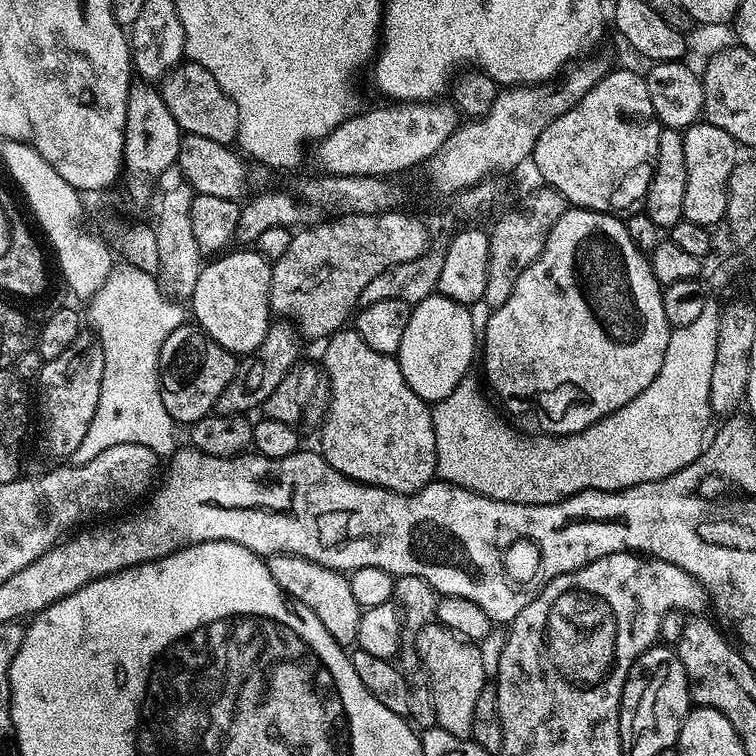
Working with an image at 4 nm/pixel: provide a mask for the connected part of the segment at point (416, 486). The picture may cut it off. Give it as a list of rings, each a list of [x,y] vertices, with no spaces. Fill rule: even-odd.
[[[355,327],[341,328],[327,337],[324,346],[322,367],[328,374],[332,401],[328,403],[328,412],[318,429],[320,455],[326,463],[334,466],[334,470],[360,484],[378,486],[391,492],[421,492],[437,479],[434,422],[429,401],[418,398],[418,394],[410,390],[406,378],[402,378],[400,361],[396,356],[378,354],[378,350],[366,346],[366,342],[362,342],[362,334],[358,334]]]

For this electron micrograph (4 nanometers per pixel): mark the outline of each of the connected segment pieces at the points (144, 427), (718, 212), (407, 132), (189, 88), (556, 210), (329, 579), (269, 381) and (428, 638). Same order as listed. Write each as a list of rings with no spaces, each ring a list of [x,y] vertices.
[[[121,263],[119,266],[113,267],[112,273],[106,278],[106,282],[102,282],[102,286],[96,293],[93,294],[90,303],[87,305],[88,316],[92,319],[92,325],[90,325],[91,331],[100,340],[102,346],[102,354],[104,355],[104,365],[102,366],[102,386],[100,387],[100,393],[98,394],[98,410],[94,414],[94,418],[90,418],[90,430],[86,430],[86,438],[82,438],[82,446],[78,446],[78,450],[74,450],[74,454],[70,458],[73,464],[85,464],[90,462],[94,458],[98,458],[98,454],[102,454],[102,450],[110,450],[110,446],[122,446],[126,442],[134,442],[138,446],[150,446],[150,450],[154,450],[157,456],[161,458],[171,457],[172,453],[176,451],[178,447],[178,441],[176,441],[176,431],[178,431],[178,425],[173,420],[172,415],[166,410],[166,406],[162,402],[162,394],[160,393],[160,351],[162,346],[166,342],[166,338],[170,338],[170,334],[174,334],[174,330],[178,330],[178,326],[182,326],[186,322],[186,312],[183,307],[174,306],[178,308],[172,308],[173,303],[167,296],[161,291],[157,277],[151,272],[146,270],[138,270],[132,264]]]
[[[707,122],[691,124],[683,129],[686,146],[686,199],[682,201],[684,219],[709,230],[716,227],[726,214],[726,198],[730,174],[738,162],[736,139],[726,130]]]
[[[388,102],[385,103],[385,108],[372,108],[369,112],[364,112],[359,116],[359,114],[354,114],[350,116],[343,123],[338,125],[338,127],[331,132],[328,136],[324,136],[314,148],[316,151],[316,164],[321,173],[330,176],[382,176],[385,178],[395,177],[397,174],[395,172],[404,172],[407,168],[412,168],[415,164],[423,165],[425,162],[432,159],[435,156],[436,151],[446,143],[453,134],[456,133],[458,127],[458,113],[451,103],[448,102],[421,102],[419,104],[409,104],[407,102]]]
[[[189,60],[181,62],[164,77],[158,89],[160,97],[166,102],[166,110],[170,110],[170,114],[174,114],[174,122],[178,122],[183,133],[210,138],[211,141],[227,145],[231,145],[238,138],[238,108],[204,66],[199,66]]]
[[[547,186],[539,187],[517,208],[506,213],[488,232],[490,266],[486,274],[486,294],[483,300],[493,309],[502,306],[502,302],[506,302],[510,294],[514,294],[514,286],[518,286],[522,270],[526,270],[526,266],[533,264],[538,254],[542,254],[554,222],[558,222],[558,218],[562,218],[566,210],[566,201],[561,192]]]
[[[276,552],[273,556],[267,557],[266,563],[270,570],[270,578],[278,582],[278,586],[287,596],[302,602],[302,606],[310,606],[310,610],[318,614],[318,622],[326,626],[326,631],[330,634],[330,638],[334,638],[334,642],[342,646],[356,644],[362,610],[358,606],[357,599],[354,598],[353,591],[350,590],[350,582],[345,573],[335,572],[332,568],[312,562],[305,556],[285,552]]]
[[[276,318],[271,321],[266,330],[266,338],[252,352],[247,353],[237,363],[234,370],[234,378],[222,390],[222,394],[216,400],[215,411],[231,416],[243,416],[252,414],[252,411],[259,409],[274,394],[274,389],[282,383],[282,378],[290,374],[290,370],[301,359],[300,343],[302,337],[296,331],[292,321],[283,318]]]
[[[439,622],[419,629],[415,636],[420,656],[424,659],[424,668],[428,671],[426,680],[436,702],[437,725],[458,738],[469,739],[474,726],[474,706],[486,683],[479,647],[471,640],[463,640]]]

